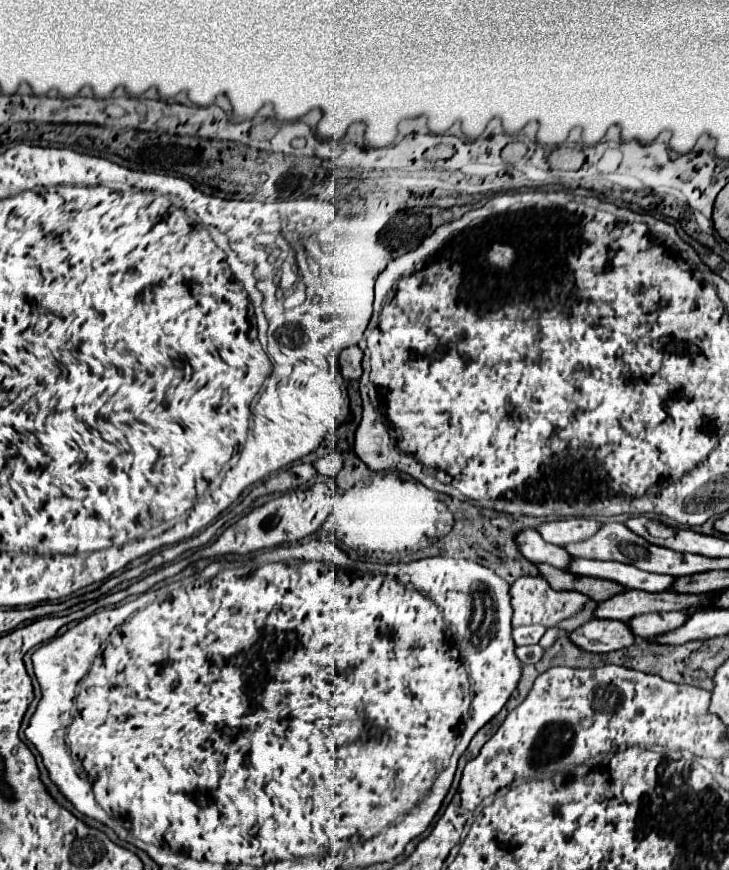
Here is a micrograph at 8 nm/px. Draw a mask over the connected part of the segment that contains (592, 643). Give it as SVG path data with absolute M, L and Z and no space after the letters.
M590 620L576 628L568 638L580 650L594 654L608 654L634 644L634 634L628 624L620 620Z

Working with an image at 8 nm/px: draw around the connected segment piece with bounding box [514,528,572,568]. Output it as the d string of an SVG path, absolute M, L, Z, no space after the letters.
M524 528L516 534L516 546L520 548L522 556L530 562L546 562L556 568L566 568L570 564L570 554L554 544L542 540L542 536L534 528Z

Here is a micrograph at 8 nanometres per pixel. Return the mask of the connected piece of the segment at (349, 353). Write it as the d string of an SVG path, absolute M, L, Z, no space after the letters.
M350 346L340 352L338 366L346 380L360 380L362 376L362 350L358 346Z

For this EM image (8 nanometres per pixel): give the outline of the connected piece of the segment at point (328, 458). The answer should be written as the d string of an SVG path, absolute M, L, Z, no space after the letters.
M336 452L326 454L326 456L322 456L320 460L314 462L314 468L316 468L320 474L328 476L328 478L336 478L336 474L338 474L340 468L342 468L342 458L340 458L340 454L336 454Z

